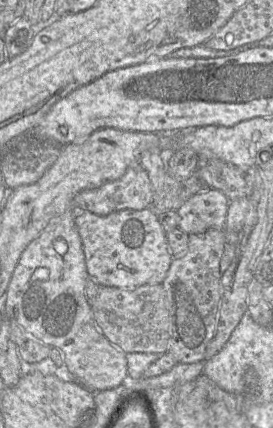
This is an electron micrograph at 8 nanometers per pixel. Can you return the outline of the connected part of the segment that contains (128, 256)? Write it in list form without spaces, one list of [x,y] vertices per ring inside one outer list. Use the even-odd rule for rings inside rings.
[[[152,208],[123,209],[106,216],[77,209],[75,225],[82,241],[90,279],[101,286],[126,290],[142,285],[162,284],[173,256],[167,244],[166,232]]]

